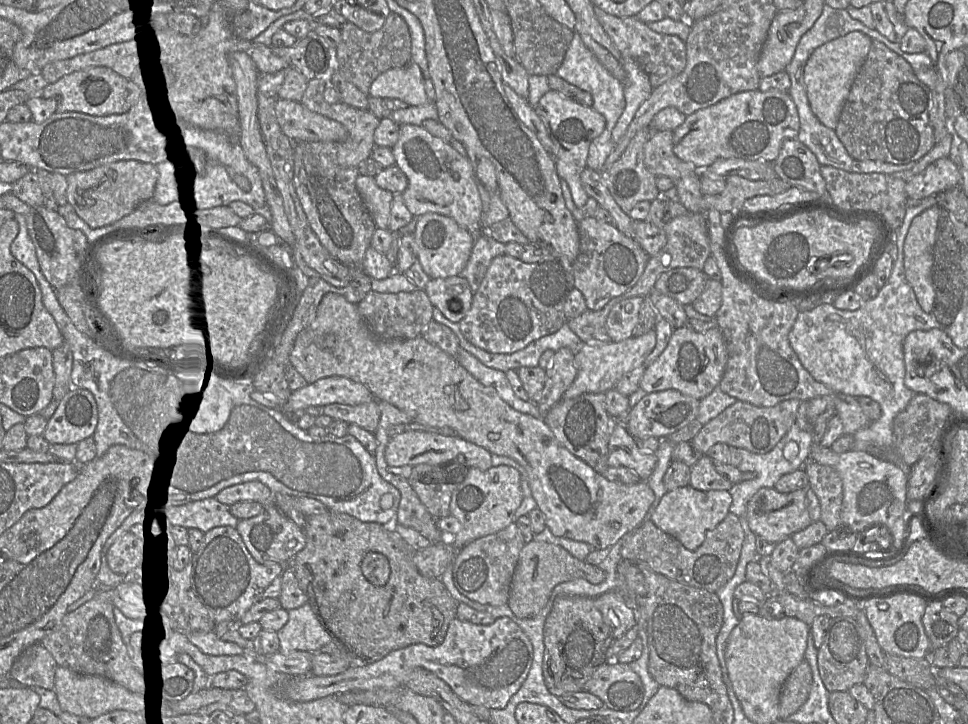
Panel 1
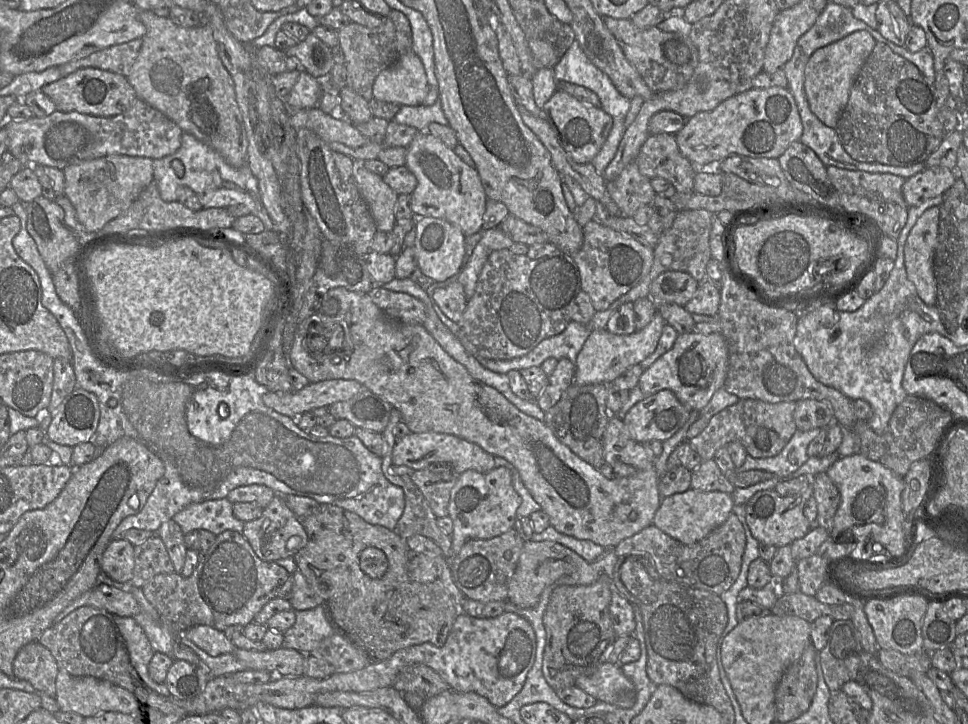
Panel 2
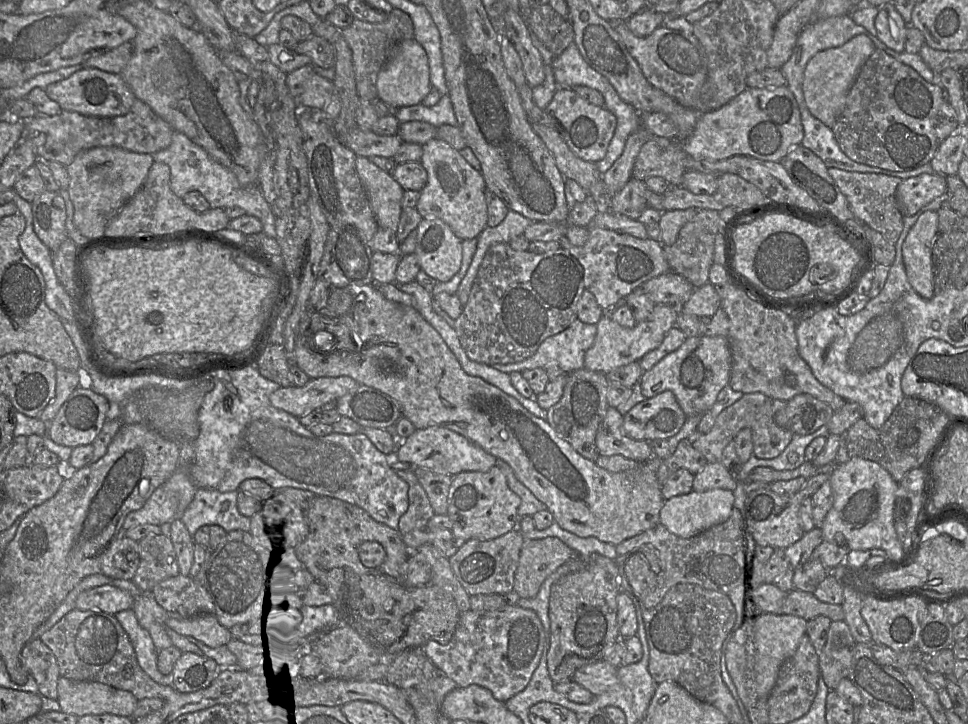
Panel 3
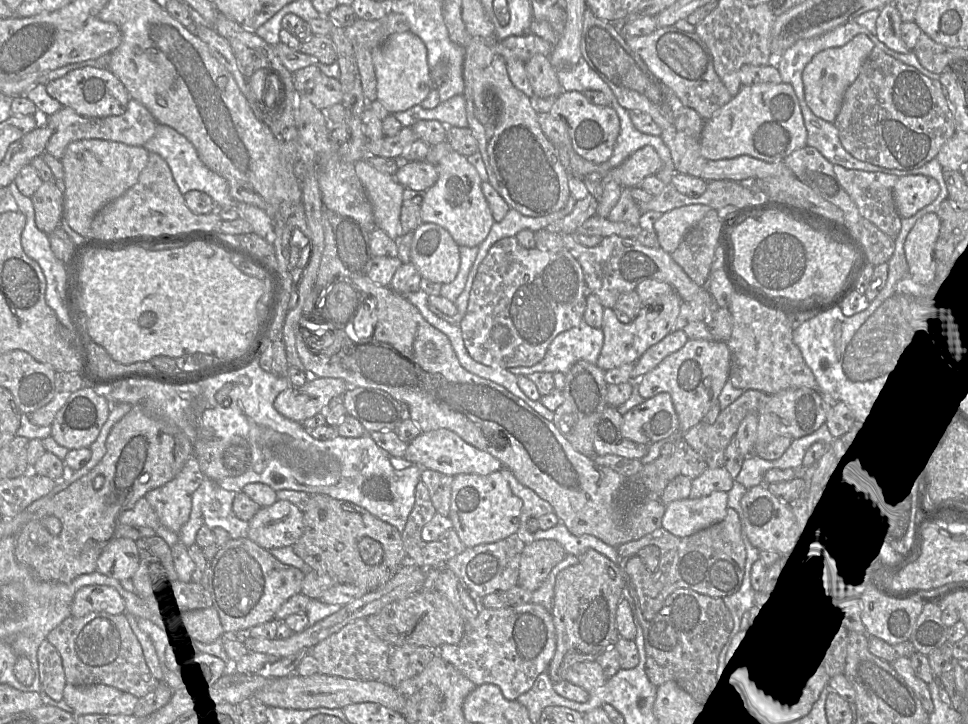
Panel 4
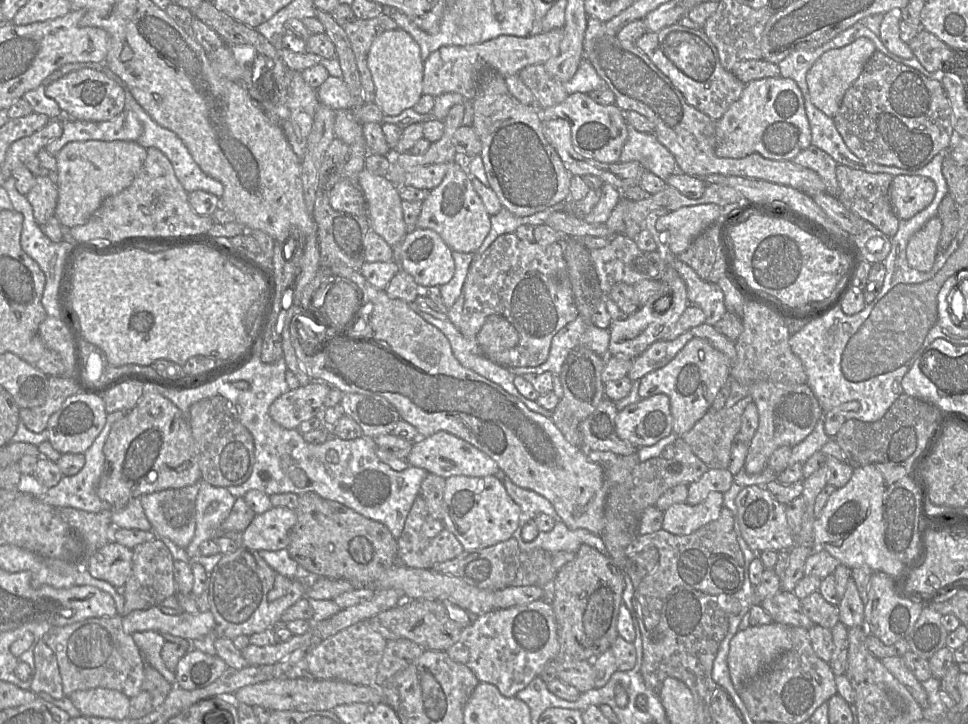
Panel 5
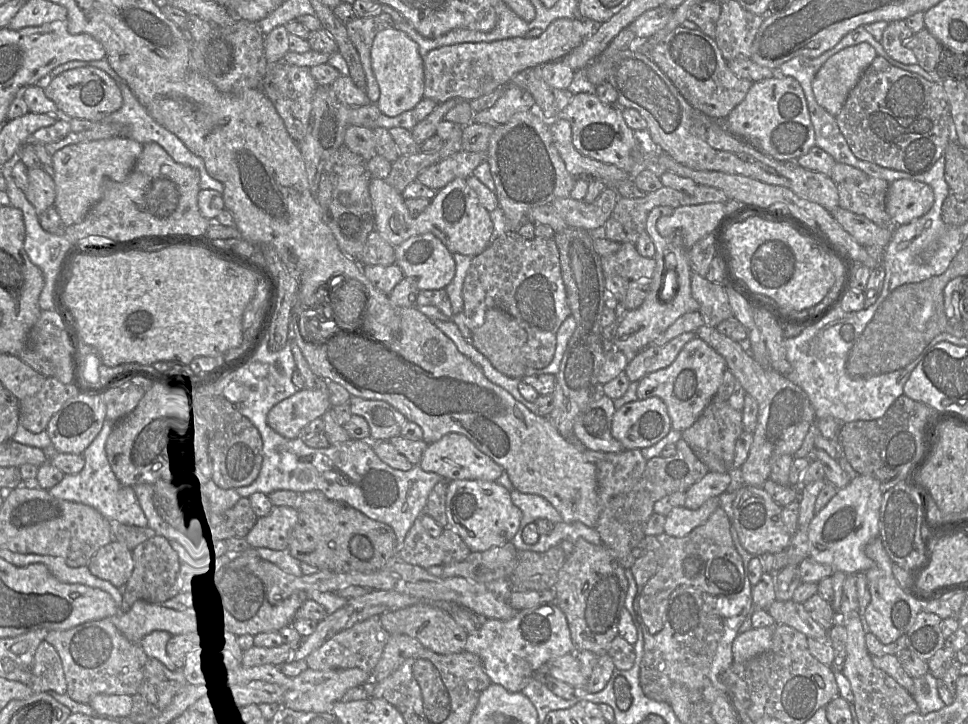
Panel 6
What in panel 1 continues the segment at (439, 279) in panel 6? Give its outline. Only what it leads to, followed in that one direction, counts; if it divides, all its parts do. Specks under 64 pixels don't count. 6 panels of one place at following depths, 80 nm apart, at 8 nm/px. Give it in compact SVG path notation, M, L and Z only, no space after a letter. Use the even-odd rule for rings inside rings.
M426 213L418 217L414 238L418 260L431 279L458 276L470 258L475 241L473 234L455 220L437 213Z

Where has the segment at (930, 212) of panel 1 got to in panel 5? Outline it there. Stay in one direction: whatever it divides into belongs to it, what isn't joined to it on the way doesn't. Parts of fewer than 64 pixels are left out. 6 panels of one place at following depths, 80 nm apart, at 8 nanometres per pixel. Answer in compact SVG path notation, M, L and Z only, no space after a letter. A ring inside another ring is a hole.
M934 217L909 239L906 257L911 268L920 272L932 269L938 254L941 232L941 220Z

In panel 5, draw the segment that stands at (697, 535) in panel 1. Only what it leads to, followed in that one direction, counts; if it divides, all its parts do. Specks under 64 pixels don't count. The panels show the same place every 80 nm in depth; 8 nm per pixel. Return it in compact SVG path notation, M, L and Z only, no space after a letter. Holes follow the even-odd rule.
M710 492L707 498L697 505L671 505L664 511L662 529L674 535L686 536L717 520L723 508L723 494Z

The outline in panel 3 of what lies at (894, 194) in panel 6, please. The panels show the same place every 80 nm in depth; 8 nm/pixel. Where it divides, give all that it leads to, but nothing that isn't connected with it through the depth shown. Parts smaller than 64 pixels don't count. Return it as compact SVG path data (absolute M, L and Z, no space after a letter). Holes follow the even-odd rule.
M920 174L903 179L896 190L898 206L904 217L913 216L921 208L946 193L947 176Z

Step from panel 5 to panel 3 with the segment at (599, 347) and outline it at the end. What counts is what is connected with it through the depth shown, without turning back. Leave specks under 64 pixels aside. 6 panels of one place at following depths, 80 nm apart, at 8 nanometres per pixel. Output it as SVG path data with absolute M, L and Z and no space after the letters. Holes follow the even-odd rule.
M575 320L566 330L545 339L529 358L512 364L496 364L492 367L504 372L523 372L535 368L557 366L564 374L584 367L586 351L593 345L597 326Z

